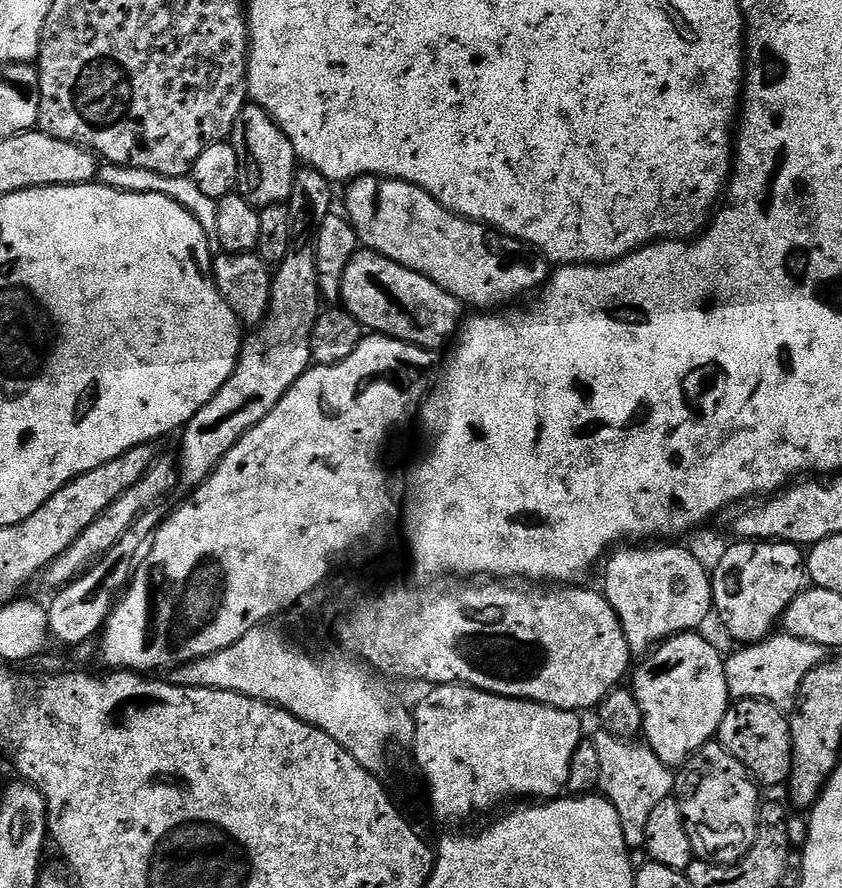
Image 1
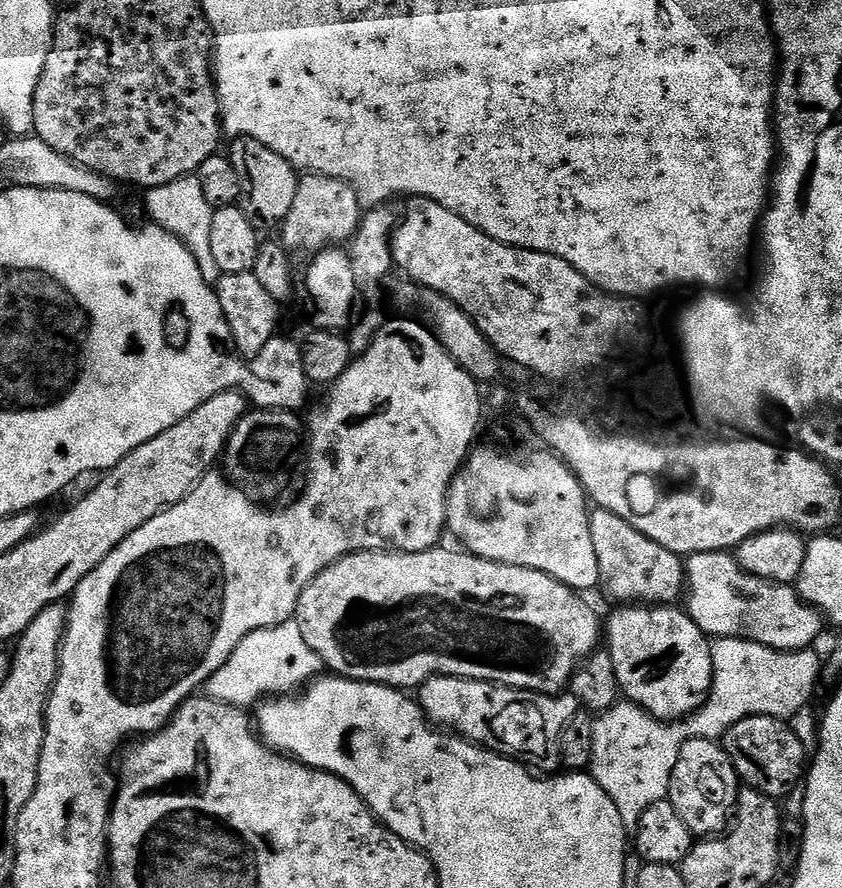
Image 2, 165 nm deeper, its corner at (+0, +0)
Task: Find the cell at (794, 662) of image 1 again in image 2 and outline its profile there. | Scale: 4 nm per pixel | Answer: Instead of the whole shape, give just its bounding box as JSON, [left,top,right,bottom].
[590,638,822,830]

